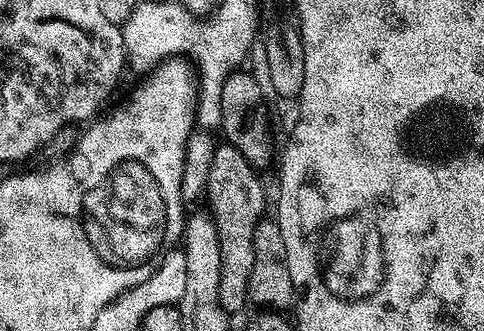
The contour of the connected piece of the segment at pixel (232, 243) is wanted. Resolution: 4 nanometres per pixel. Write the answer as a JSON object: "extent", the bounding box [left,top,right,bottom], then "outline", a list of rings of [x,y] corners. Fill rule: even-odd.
{"extent":[207,142,266,314],"outline":[[[221,142],[216,145],[214,157],[211,161],[211,172],[207,189],[207,200],[213,203],[212,211],[215,213],[217,229],[221,231],[221,286],[219,296],[221,304],[226,312],[236,314],[245,308],[245,304],[250,303],[249,280],[253,273],[256,262],[255,242],[253,235],[257,229],[257,224],[266,215],[265,212],[265,184],[261,181],[262,173],[254,168],[253,164],[239,152],[235,146],[228,142]]]}

